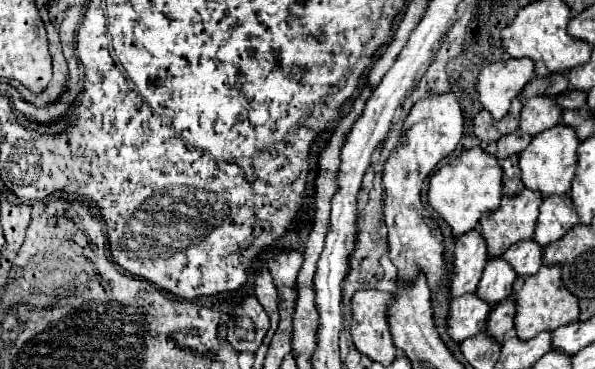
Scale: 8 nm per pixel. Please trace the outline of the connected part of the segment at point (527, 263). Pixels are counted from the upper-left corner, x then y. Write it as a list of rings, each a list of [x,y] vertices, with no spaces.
[[[527,239],[527,241],[519,241],[519,243],[511,245],[503,253],[503,257],[513,265],[517,275],[533,275],[541,269],[543,249],[545,249],[543,245],[535,243],[533,239]]]

